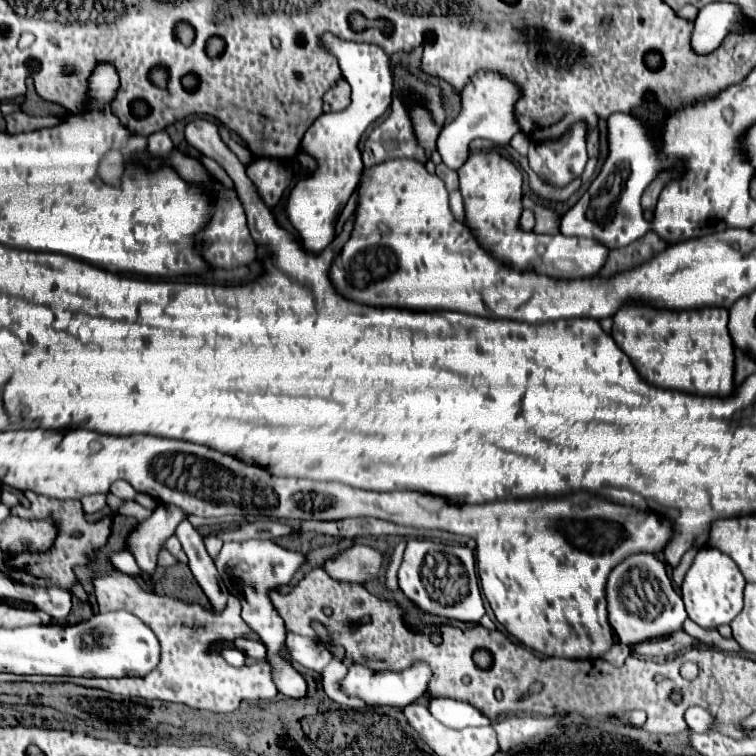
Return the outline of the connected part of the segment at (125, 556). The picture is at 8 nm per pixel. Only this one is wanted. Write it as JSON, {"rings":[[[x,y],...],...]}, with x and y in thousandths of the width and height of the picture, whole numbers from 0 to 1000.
{"rings":[[[155,730],[155,733],[147,733],[147,743],[149,749],[163,757],[163,759],[171,759],[171,762],[184,762],[184,749],[179,743],[179,738],[173,735],[173,730]]]}

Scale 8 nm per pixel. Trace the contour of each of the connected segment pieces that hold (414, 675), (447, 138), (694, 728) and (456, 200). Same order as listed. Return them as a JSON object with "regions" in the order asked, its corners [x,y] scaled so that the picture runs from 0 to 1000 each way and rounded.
{"regions":[[[[552,876],[546,878],[544,884],[538,886],[530,886],[530,889],[493,889],[483,881],[475,881],[475,878],[467,878],[459,889],[459,894],[448,902],[451,913],[459,918],[459,921],[467,921],[467,923],[475,923],[480,926],[483,931],[491,931],[491,934],[525,934],[525,937],[533,937],[544,929],[549,929],[552,923],[557,923],[565,913],[565,902],[570,897],[570,889],[567,889],[567,881],[560,878],[560,876]]],[[[644,93],[631,95],[610,124],[612,143],[607,153],[583,172],[577,187],[585,214],[593,222],[604,226],[620,206],[620,188],[626,183],[644,183],[652,190],[663,190],[663,193],[665,185],[676,185],[679,177],[687,175],[687,164],[679,156],[679,135],[684,135],[684,130],[687,130],[687,116],[676,111],[671,103],[665,103],[663,98],[652,98]]],[[[925,934],[911,937],[909,944],[906,944],[906,952],[911,955],[909,960],[911,960],[914,968],[940,968],[940,963],[938,963],[940,947],[930,937],[925,937]]],[[[607,251],[594,254],[594,270],[597,270],[597,280],[602,283],[602,288],[607,294],[612,294],[612,265],[610,265],[610,254]]]]}

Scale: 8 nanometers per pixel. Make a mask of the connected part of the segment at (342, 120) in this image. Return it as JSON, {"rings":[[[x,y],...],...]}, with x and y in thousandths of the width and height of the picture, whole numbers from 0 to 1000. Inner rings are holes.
{"rings":[[[430,42],[425,50],[425,61],[440,71],[448,82],[448,90],[454,95],[454,103],[464,111],[467,119],[467,135],[454,148],[440,151],[425,151],[411,169],[403,175],[398,196],[403,204],[414,206],[419,214],[419,222],[390,241],[390,246],[382,251],[380,267],[377,267],[377,283],[385,294],[385,299],[398,312],[401,323],[411,333],[425,333],[430,325],[443,315],[443,291],[454,272],[459,270],[462,259],[475,243],[475,235],[480,230],[480,214],[475,201],[475,185],[485,167],[499,159],[517,138],[517,119],[520,119],[520,101],[515,77],[509,69],[496,58],[470,58],[462,53],[451,53],[438,42]]]}

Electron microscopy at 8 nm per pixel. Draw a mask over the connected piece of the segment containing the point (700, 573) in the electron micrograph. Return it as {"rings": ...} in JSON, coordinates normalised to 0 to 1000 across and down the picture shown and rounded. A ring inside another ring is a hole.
{"rings":[[[933,722],[922,730],[914,751],[906,759],[906,767],[901,772],[901,788],[909,812],[919,825],[930,831],[948,831],[954,825],[964,825],[980,810],[983,778],[985,778],[985,767],[975,746],[962,733],[940,722]]]}

